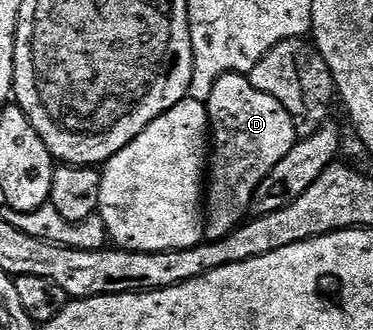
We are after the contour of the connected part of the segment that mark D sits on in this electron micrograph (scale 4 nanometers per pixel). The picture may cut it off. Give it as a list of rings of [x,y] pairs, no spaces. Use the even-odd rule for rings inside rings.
[[[226,72],[213,83],[207,107],[211,153],[205,195],[205,240],[218,240],[246,219],[252,200],[249,194],[293,149],[298,135],[291,114],[271,94],[255,90],[248,75],[239,72]]]

